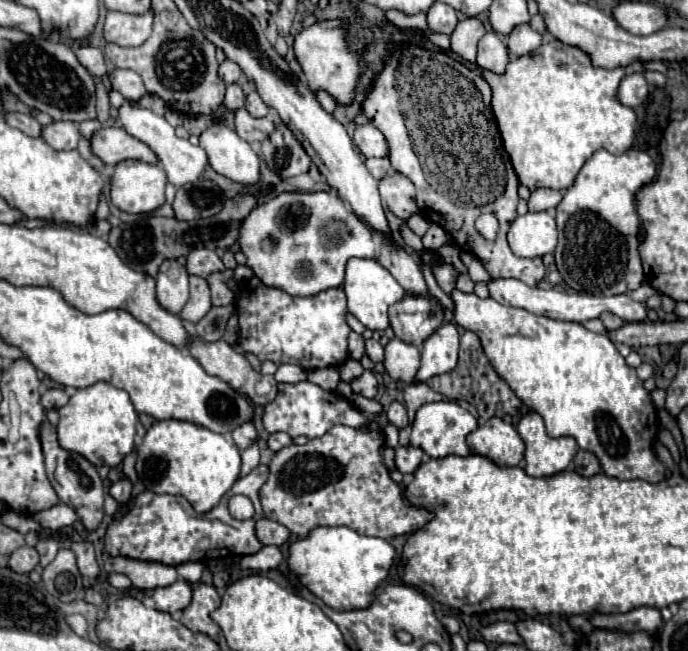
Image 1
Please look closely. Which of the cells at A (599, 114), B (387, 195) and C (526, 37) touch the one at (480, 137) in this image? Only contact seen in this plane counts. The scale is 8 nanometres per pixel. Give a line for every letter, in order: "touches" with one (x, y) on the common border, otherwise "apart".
A: touches (498, 127)
B: touches (414, 186)
C: apart

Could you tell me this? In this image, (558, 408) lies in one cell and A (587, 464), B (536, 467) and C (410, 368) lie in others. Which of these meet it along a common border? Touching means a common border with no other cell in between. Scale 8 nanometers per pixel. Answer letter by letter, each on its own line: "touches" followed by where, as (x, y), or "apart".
A: touches (594, 454)
B: touches (546, 429)
C: apart

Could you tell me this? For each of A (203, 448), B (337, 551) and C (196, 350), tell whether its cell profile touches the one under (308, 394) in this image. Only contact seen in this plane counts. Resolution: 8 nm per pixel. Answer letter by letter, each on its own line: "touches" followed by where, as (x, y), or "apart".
A: apart
B: apart
C: touches (274, 397)

